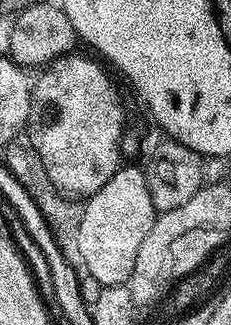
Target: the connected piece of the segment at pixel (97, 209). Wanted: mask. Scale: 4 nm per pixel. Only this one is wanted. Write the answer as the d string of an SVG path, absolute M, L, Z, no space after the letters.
M135 163L124 164L116 171L112 177L107 178L105 187L101 191L93 193L91 197L86 198L81 215L81 259L83 260L83 269L93 279L97 279L100 286L121 285L131 278L133 263L137 263L137 251L141 251L141 243L144 240L144 234L149 227L153 227L157 212L150 199L149 187L146 185L146 175L144 170Z

